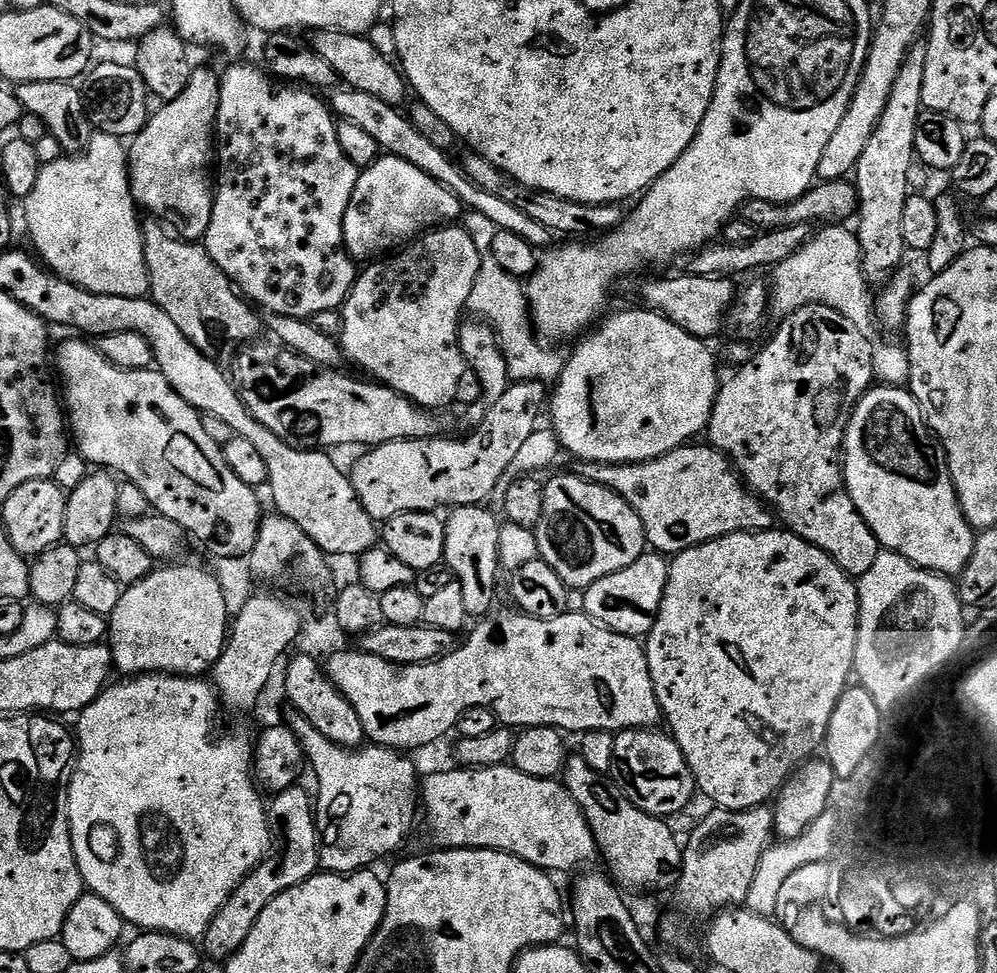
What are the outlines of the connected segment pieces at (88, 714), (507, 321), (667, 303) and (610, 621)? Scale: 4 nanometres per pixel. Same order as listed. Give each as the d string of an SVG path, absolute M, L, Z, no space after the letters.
M149 674L146 676L134 676L131 678L121 679L121 684L113 683L111 686L105 687L100 697L92 704L89 704L83 712L79 713L80 720L80 736L78 732L78 755L74 761L72 769L72 781L68 787L68 821L70 822L70 830L72 831L72 845L74 846L74 854L78 862L78 870L84 879L84 887L91 895L102 898L106 902L110 902L110 906L114 906L114 910L118 910L118 914L129 925L137 924L137 929L146 932L169 932L175 936L181 936L187 940L199 941L206 934L206 930L210 926L210 922L214 922L214 914L218 914L218 910L222 910L222 906L226 906L226 902L234 894L234 890L241 882L250 875L258 865L264 861L265 856L269 855L270 849L273 847L274 837L270 826L268 825L268 810L266 800L263 800L261 789L258 787L258 781L254 775L254 744L250 739L244 736L224 736L221 740L215 740L212 737L212 719L216 716L216 704L218 708L218 693L211 683L204 678L193 678L190 676L166 676L163 674Z
M490 254L481 259L480 273L468 299L468 308L476 311L473 313L491 324L496 331L496 339L504 349L511 375L517 381L541 379L545 345L534 331L525 285L517 277L502 270L502 266L498 266L498 262L494 262Z
M664 276L661 280L644 280L637 290L640 299L639 307L646 312L664 316L674 326L682 326L690 334L701 338L709 338L724 324L724 315L729 315L738 296L731 279L723 276Z
M645 551L626 570L618 570L614 574L606 574L606 578L598 578L585 594L585 613L595 620L601 628L608 628L623 636L647 637L654 626L656 615L666 592L669 561L655 551Z

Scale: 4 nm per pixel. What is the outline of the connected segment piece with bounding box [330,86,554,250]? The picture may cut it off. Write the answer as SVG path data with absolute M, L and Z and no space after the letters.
M347 86L333 91L331 96L330 107L339 119L354 122L354 126L366 130L366 134L371 134L374 142L378 142L381 153L402 158L410 162L410 166L418 166L422 174L430 174L434 182L450 189L460 199L465 209L490 218L490 222L494 222L494 226L501 232L518 234L518 238L526 238L526 242L530 242L538 250L547 249L553 243L553 232L546 226L542 226L540 220L530 218L530 214L522 214L518 206L510 206L510 202L498 198L497 195L484 190L482 186L474 186L474 182L470 182L470 178L466 178L466 174L460 169L459 163L455 159L451 160L448 157L451 155L445 149L434 146L434 142L430 142L426 134L420 134L411 119L405 113L404 116L400 113L401 109L397 105L387 104L374 94L366 94L362 90Z

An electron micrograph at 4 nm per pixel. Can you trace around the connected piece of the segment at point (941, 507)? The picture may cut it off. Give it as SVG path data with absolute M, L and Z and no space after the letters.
M873 386L852 407L852 415L844 429L842 467L844 485L848 487L856 512L862 514L881 549L902 554L902 558L925 568L927 572L938 572L949 578L959 577L968 564L970 554L974 554L977 533L964 516L943 447L907 387Z

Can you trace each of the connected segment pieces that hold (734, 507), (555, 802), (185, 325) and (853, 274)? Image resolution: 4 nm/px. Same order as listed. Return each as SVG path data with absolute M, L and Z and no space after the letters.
M685 446L676 448L672 452L667 452L666 455L658 457L656 460L647 460L641 464L589 464L587 462L577 463L574 468L575 475L580 476L583 480L589 480L595 484L601 484L603 488L609 488L614 494L618 494L624 499L628 505L638 514L638 518L642 518L642 526L644 527L644 539L657 553L660 554L675 554L685 552L699 544L705 544L711 540L717 540L723 536L729 536L735 532L755 532L757 530L768 530L773 527L774 516L766 507L763 500L759 496L752 495L748 491L743 480L740 479L737 471L732 466L731 460L724 453L719 452L717 448L711 446L703 446L704 448L692 448L696 446Z
M506 763L489 768L456 766L453 772L432 772L425 780L423 777L419 781L418 787L422 801L422 824L428 827L433 849L489 848L522 858L522 862L530 862L535 868L542 868L549 874L575 873L595 865L592 863L598 860L596 839L584 812L559 779L534 778L530 774L522 774L511 763Z
M155 218L145 219L142 231L150 298L170 314L178 330L182 330L200 352L211 353L220 340L252 342L259 337L256 335L260 328L262 332L261 313L237 291L218 262L210 258L203 243L181 240L172 234L164 236L165 225Z
M848 226L821 227L808 237L808 241L798 251L790 254L790 258L786 258L786 262L777 264L771 276L773 285L771 284L770 288L770 308L773 313L777 312L777 317L789 316L791 312L796 312L807 304L825 304L838 310L838 314L842 314L850 322L854 322L859 332L872 334L872 331L878 328L874 296L868 293L870 285L864 278L864 256L860 252L856 233L851 227L849 229Z

